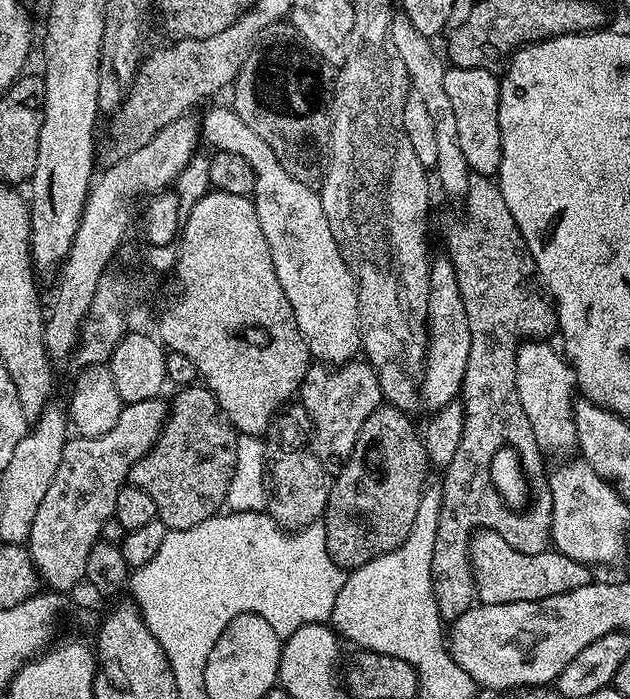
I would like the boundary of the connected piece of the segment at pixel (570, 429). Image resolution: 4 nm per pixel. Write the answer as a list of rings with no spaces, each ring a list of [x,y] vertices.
[[[540,338],[521,343],[516,350],[516,389],[518,402],[522,402],[524,417],[534,430],[536,443],[544,450],[561,448],[568,452],[576,448],[576,431],[572,417],[574,393],[577,391],[576,373],[557,349],[556,352],[548,342]]]

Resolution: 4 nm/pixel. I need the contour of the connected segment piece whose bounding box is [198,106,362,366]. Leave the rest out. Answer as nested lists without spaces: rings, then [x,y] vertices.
[[[230,106],[210,109],[205,114],[204,121],[199,121],[198,128],[202,133],[203,143],[205,140],[209,149],[239,154],[246,158],[246,162],[250,162],[250,170],[254,170],[254,190],[250,199],[256,205],[262,234],[266,234],[266,246],[270,246],[274,274],[278,274],[278,282],[282,282],[282,290],[290,302],[296,325],[306,342],[311,359],[329,366],[357,359],[362,345],[356,279],[338,250],[338,242],[334,242],[334,234],[330,234],[330,222],[326,222],[326,210],[322,210],[319,191],[311,184],[298,182],[298,178],[290,178],[290,174],[282,170],[282,162],[274,158],[274,150],[270,150],[266,141],[254,134],[254,130],[250,130],[250,126],[246,126],[246,122],[242,122],[242,118],[238,118],[238,114]]]

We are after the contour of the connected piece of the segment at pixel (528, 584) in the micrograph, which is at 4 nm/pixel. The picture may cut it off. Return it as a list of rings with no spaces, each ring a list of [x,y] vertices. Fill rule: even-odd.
[[[489,528],[479,529],[468,541],[468,562],[472,566],[472,577],[476,583],[476,595],[482,604],[509,604],[510,602],[526,602],[527,600],[545,600],[558,594],[566,594],[570,590],[578,590],[578,586],[593,583],[593,569],[574,558],[566,558],[566,554],[549,550],[538,554],[522,554]]]

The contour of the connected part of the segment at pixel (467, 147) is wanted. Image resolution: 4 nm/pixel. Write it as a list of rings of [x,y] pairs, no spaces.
[[[445,67],[444,81],[446,94],[454,105],[454,119],[458,125],[458,146],[462,146],[462,155],[466,157],[469,169],[477,176],[495,177],[500,171],[502,162],[502,134],[498,130],[498,98],[500,81],[495,71],[486,68]]]

